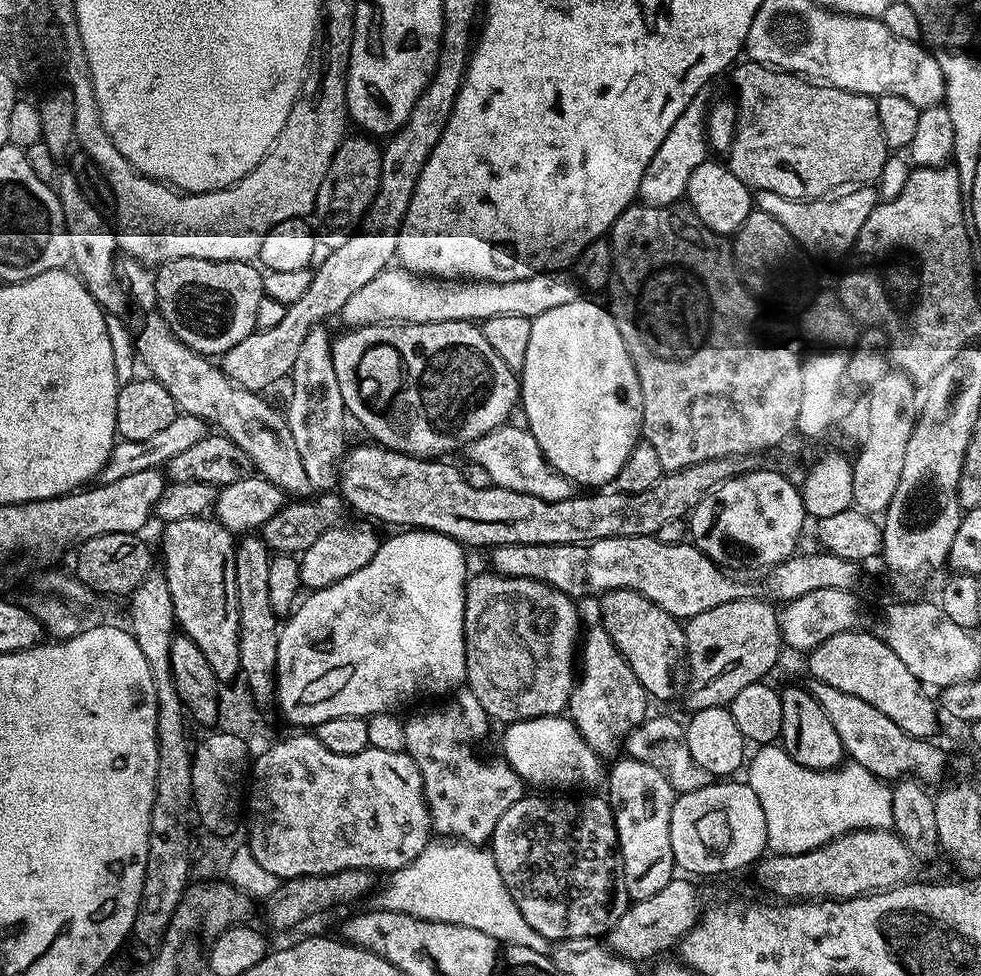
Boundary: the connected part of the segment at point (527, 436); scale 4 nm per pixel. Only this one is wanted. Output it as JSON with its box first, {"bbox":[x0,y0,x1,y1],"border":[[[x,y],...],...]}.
{"bbox":[466,422,574,502],"border":[[[509,422],[482,434],[466,449],[467,459],[471,463],[482,466],[486,474],[490,474],[493,485],[506,490],[518,490],[518,494],[534,494],[534,498],[542,498],[546,502],[562,502],[562,498],[570,498],[574,494],[572,481],[567,480],[560,472],[555,472],[548,464],[548,459],[532,437],[527,427],[515,428]]]}

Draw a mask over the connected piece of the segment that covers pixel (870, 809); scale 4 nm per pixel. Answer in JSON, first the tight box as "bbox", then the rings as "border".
{"bbox":[746,744,894,856],"border":[[[766,744],[755,749],[756,753],[751,753],[750,759],[746,764],[747,784],[752,787],[754,794],[758,794],[758,802],[762,805],[762,814],[766,814],[766,838],[768,839],[767,851],[778,856],[793,856],[794,854],[806,854],[815,848],[821,848],[823,844],[829,844],[831,840],[837,840],[840,836],[845,836],[848,832],[856,832],[860,828],[892,828],[892,819],[894,818],[894,806],[892,805],[892,790],[885,781],[878,779],[866,766],[858,766],[851,762],[841,763],[839,768],[829,768],[828,771],[814,770],[794,762],[790,754],[784,751],[783,747],[776,744]]]}

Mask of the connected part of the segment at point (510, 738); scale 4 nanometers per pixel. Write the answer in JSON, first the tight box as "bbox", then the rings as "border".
{"bbox":[502,715,603,790],"border":[[[565,715],[539,716],[509,723],[502,742],[503,759],[527,785],[544,790],[572,790],[582,784],[596,784],[603,779],[601,757],[589,746],[572,720]]]}

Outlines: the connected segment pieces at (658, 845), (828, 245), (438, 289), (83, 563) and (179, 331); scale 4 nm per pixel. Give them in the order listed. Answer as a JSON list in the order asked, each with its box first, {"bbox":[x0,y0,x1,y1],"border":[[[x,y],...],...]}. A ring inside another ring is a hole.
[{"bbox":[606,759,678,901],"border":[[[617,759],[617,764],[607,769],[606,799],[614,814],[628,898],[633,901],[658,894],[677,875],[674,850],[670,846],[670,814],[678,793],[666,782],[666,774],[650,766],[650,762],[623,759]]]},{"bbox":[754,186,878,257],"border":[[[856,186],[831,198],[819,200],[791,200],[782,198],[782,194],[762,190],[755,193],[754,204],[759,211],[778,218],[778,222],[786,226],[788,233],[805,253],[817,252],[820,256],[847,257],[856,243],[856,235],[860,233],[862,226],[866,226],[866,218],[870,218],[877,206],[878,197],[874,189],[872,186]]]},{"bbox":[338,266,578,328],"border":[[[389,266],[378,274],[378,278],[366,282],[350,297],[346,306],[338,314],[338,320],[348,328],[362,326],[382,326],[383,324],[425,324],[426,322],[454,322],[470,320],[483,322],[490,318],[498,318],[498,314],[515,314],[518,318],[535,320],[538,314],[546,314],[546,310],[555,310],[558,306],[566,306],[578,298],[577,283],[564,270],[539,272],[530,278],[518,278],[512,282],[492,282],[472,279],[441,279],[439,276],[423,276],[403,266]]]},{"bbox":[74,532,153,596],"border":[[[135,532],[126,534],[98,534],[94,538],[83,541],[75,549],[76,569],[74,575],[91,593],[101,592],[104,596],[132,595],[138,585],[153,571],[152,552],[144,541],[143,535]]]},{"bbox":[155,258,264,358],"border":[[[174,258],[155,269],[156,308],[173,335],[192,351],[207,358],[223,357],[226,350],[238,346],[242,338],[257,331],[258,302],[264,295],[264,277],[255,263],[247,260],[207,260],[206,258]]]}]

